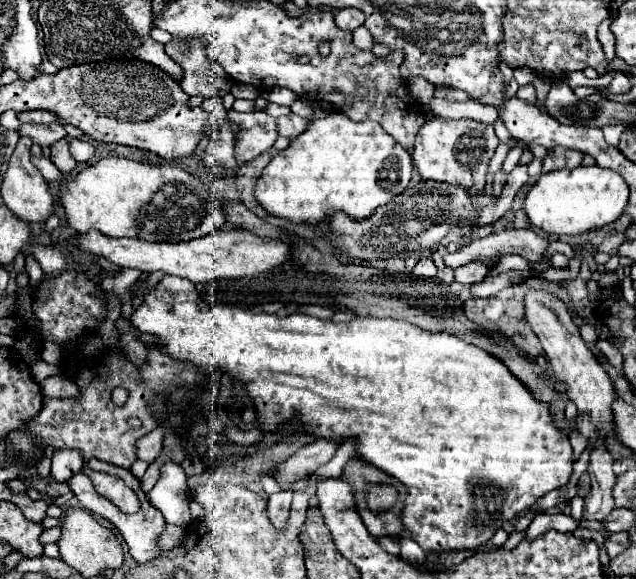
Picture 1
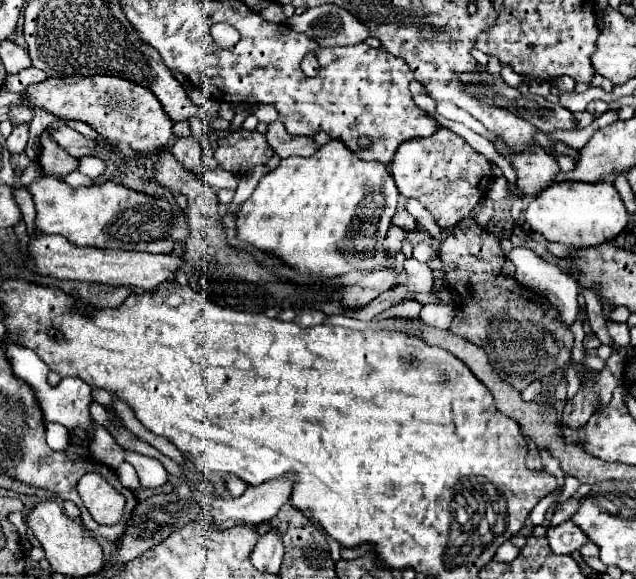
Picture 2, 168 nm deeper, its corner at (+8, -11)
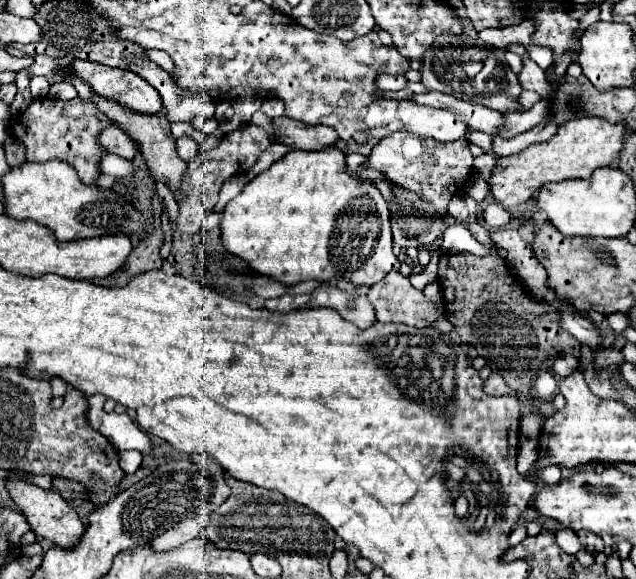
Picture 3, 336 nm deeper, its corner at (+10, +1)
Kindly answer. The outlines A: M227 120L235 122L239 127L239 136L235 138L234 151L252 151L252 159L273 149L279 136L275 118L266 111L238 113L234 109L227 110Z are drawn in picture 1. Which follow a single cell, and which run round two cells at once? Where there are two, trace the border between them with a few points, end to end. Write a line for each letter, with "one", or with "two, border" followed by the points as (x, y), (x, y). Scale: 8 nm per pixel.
A: one

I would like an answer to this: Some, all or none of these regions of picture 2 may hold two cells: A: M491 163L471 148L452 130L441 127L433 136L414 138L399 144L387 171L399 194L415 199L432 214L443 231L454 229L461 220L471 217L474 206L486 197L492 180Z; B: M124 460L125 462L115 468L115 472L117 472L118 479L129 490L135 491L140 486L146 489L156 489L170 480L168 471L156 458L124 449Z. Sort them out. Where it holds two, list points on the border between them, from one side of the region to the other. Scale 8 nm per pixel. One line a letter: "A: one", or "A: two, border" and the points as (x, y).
A: one
B: two, border (125, 461), (133, 467), (141, 485)

